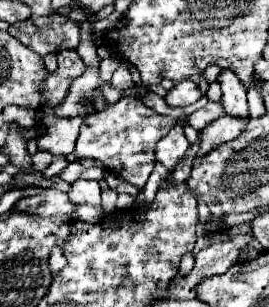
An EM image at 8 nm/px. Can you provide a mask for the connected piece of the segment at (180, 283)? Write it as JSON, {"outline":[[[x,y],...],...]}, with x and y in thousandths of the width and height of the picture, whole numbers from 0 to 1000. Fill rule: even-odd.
{"outline":[[[888,762],[888,769],[866,769],[851,788],[799,788],[777,808],[747,814],[725,840],[717,879],[703,893],[658,893],[636,912],[651,919],[643,938],[725,945],[747,912],[799,893],[836,893],[844,873],[881,860],[881,821],[903,801],[918,801],[926,782],[933,782],[933,762]]]}

